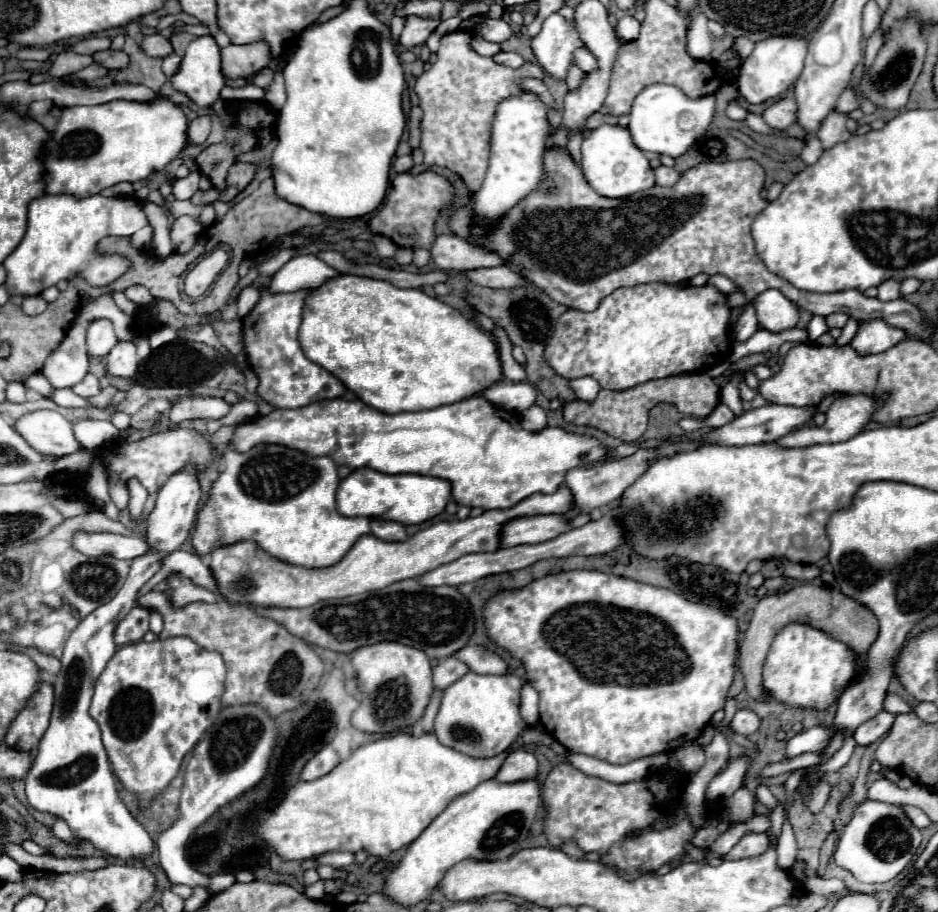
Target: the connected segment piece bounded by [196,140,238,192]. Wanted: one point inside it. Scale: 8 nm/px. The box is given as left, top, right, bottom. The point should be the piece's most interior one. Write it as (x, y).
(214, 161)

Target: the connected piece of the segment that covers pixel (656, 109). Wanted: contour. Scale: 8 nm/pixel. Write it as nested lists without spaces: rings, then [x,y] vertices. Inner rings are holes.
[[[652,84],[636,96],[630,112],[628,130],[632,134],[634,144],[640,150],[678,158],[686,154],[706,134],[712,116],[714,116],[714,96],[688,98],[676,86]]]

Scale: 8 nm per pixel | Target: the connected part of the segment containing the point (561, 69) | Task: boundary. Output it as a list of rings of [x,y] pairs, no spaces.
[[[550,14],[542,24],[542,32],[532,40],[532,50],[538,64],[556,80],[566,80],[574,62],[574,52],[584,42],[578,34],[576,22],[558,14]]]

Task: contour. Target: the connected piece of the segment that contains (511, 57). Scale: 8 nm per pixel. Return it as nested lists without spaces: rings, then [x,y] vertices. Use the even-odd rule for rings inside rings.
[[[500,52],[494,56],[494,60],[498,64],[504,64],[504,66],[510,66],[510,68],[520,68],[524,66],[524,58],[520,54],[514,54],[514,52]]]

